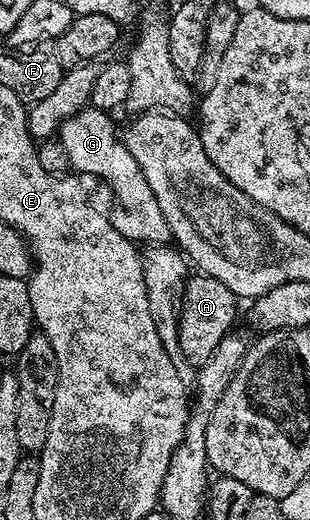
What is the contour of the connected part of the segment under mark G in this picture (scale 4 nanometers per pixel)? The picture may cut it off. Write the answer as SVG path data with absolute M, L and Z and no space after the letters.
M89 105L68 117L60 128L62 151L66 154L67 161L79 171L79 176L91 175L110 186L110 191L118 202L118 208L109 212L110 223L116 233L135 245L169 244L172 236L168 221L164 221L164 213L160 213L160 201L156 201L156 193L152 193L148 181L144 181L144 173L140 165L136 165L136 157L128 153L128 149L122 144L119 128L114 128L110 119L113 118L107 112Z

